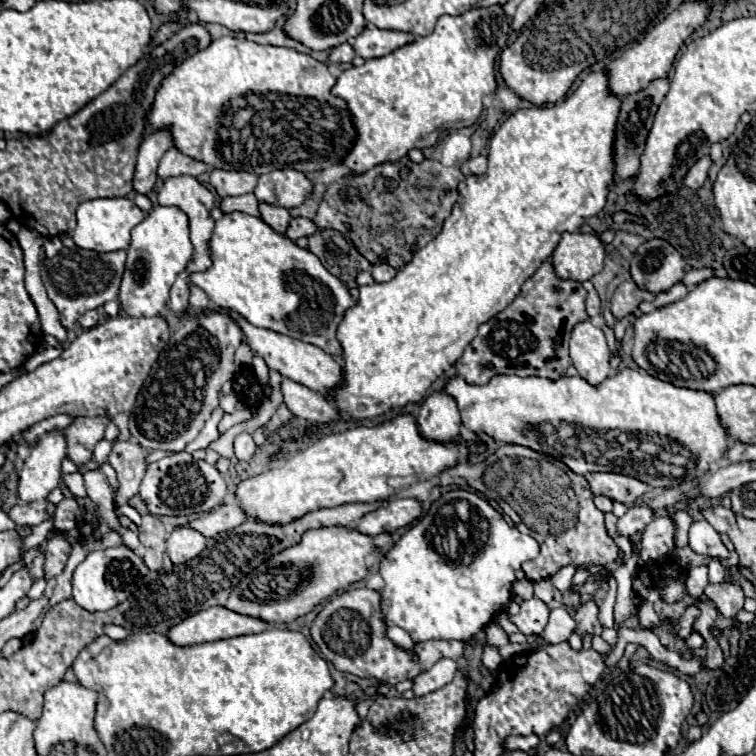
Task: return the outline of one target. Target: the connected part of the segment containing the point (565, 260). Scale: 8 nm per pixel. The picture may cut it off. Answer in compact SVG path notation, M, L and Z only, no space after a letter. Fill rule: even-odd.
M562 233L552 263L562 279L586 281L604 267L606 245L592 233Z

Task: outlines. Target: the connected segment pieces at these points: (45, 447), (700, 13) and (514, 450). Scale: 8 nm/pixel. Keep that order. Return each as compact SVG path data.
M50 431L36 441L18 479L18 499L24 503L46 501L48 493L60 485L60 463L66 457L62 431Z
M708 1L682 3L672 15L668 15L658 25L654 25L638 45L634 45L630 49L624 49L620 59L614 59L614 61L608 63L608 89L614 95L624 97L624 95L638 93L638 91L646 89L654 79L666 77L668 71L672 69L674 57L676 57L678 49L682 47L682 43L706 21L708 5L710 5Z
M502 443L494 455L484 459L482 463L468 463L462 461L450 469L446 469L440 475L440 485L458 485L460 489L474 489L486 499L492 499L500 505L500 509L514 521L514 525L534 537L540 543L540 555L532 561L526 561L522 565L522 571L526 573L526 579L530 581L542 581L552 577L560 567L570 563L600 563L606 567L612 567L618 561L620 549L614 543L614 539L608 535L604 527L604 513L596 509L592 501L592 491L588 481L582 475L576 475L572 469L566 469L566 465L550 455L536 453L522 445Z

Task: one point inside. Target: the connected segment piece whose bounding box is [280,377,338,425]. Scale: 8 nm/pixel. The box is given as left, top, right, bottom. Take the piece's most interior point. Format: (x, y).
(303, 402)

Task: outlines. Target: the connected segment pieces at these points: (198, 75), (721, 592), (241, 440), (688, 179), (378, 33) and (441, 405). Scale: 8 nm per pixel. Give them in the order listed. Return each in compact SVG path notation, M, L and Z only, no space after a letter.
M226 35L212 39L206 49L188 57L162 81L148 125L152 129L170 127L174 145L182 153L206 161L212 169L236 169L256 175L284 167L304 173L322 171L342 163L356 141L356 127L346 101L330 93L334 83L336 77L332 77L328 65L310 55Z
M718 583L718 585L708 585L706 587L706 599L710 599L718 611L728 617L734 619L736 613L742 609L744 605L744 593L738 585L730 585L730 583Z
M240 433L236 437L236 441L234 441L234 451L236 451L236 457L238 459L248 461L254 455L254 451L256 451L256 445L252 441L252 435L250 433Z
M708 155L702 157L702 159L698 159L698 161L690 167L690 171L686 173L686 177L684 177L684 185L690 187L690 189L700 189L700 187L704 185L706 177L708 177L708 169L710 169L710 165L712 165L712 159L710 159Z
M368 27L362 35L354 39L354 49L356 55L360 55L362 59L374 59L374 57L384 57L410 41L414 41L412 33Z
M444 391L428 395L418 413L420 433L430 441L452 441L460 435L460 413L454 397Z

